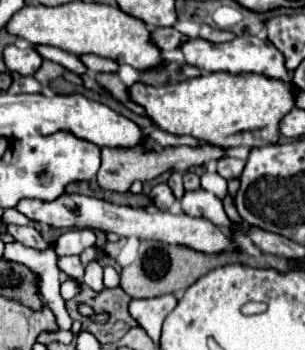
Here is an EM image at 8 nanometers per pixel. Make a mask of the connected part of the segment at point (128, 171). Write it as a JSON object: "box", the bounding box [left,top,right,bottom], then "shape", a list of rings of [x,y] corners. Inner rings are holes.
{"box":[96,141,226,193],"shape":[[[198,141],[198,147],[160,147],[160,149],[112,149],[102,147],[102,167],[96,175],[96,181],[102,189],[124,193],[130,189],[134,181],[152,181],[168,169],[176,169],[180,173],[188,171],[192,165],[204,165],[212,159],[226,157],[224,147],[208,145],[206,141]]]}

